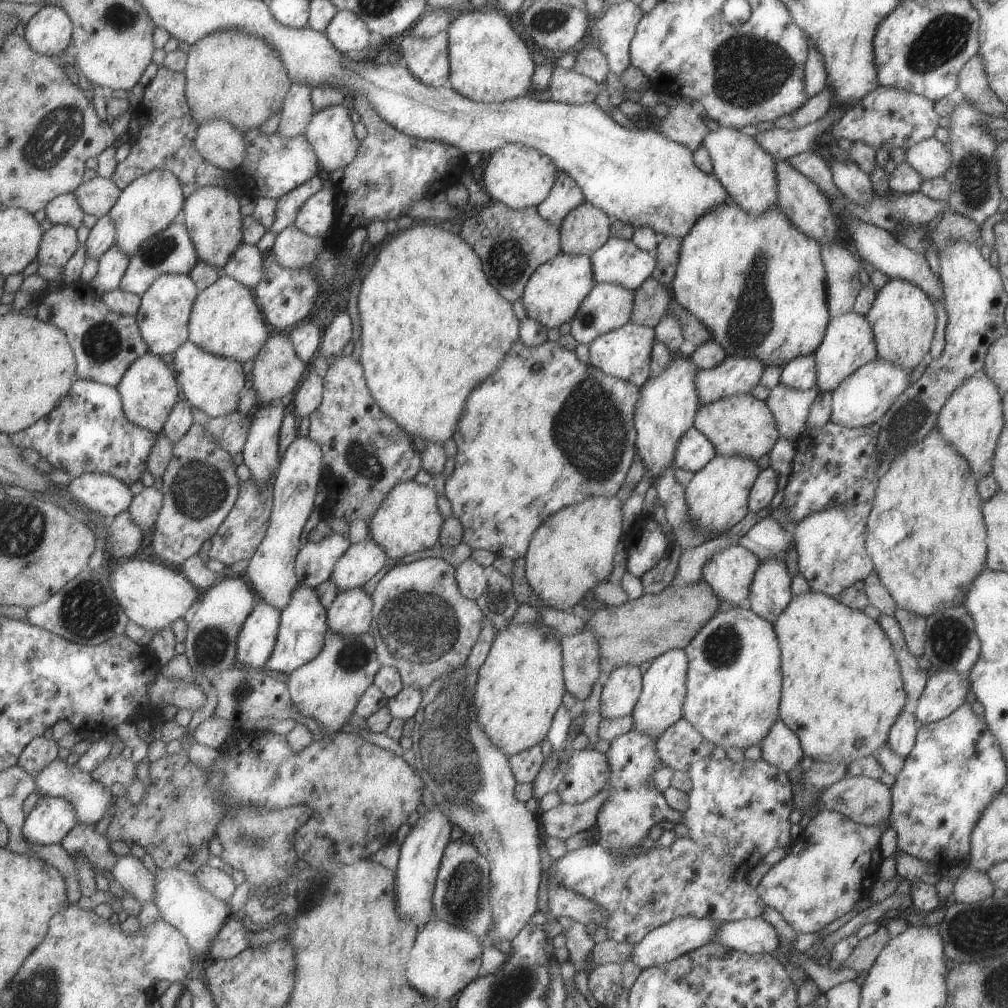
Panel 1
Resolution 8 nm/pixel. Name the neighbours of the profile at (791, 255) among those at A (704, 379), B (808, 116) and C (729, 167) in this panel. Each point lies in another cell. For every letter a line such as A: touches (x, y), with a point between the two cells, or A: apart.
A: touches (747, 357)
B: apart
C: touches (747, 211)

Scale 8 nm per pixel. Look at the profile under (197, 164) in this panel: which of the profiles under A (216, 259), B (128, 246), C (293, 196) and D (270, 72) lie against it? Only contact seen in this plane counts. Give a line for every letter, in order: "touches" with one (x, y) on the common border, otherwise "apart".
A: touches (203, 186)
B: touches (164, 169)
C: apart
D: touches (186, 100)

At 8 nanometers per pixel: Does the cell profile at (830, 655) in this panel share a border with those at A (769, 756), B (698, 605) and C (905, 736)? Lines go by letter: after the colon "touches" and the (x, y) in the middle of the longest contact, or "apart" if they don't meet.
A: touches (794, 734)
B: apart
C: touches (891, 724)

